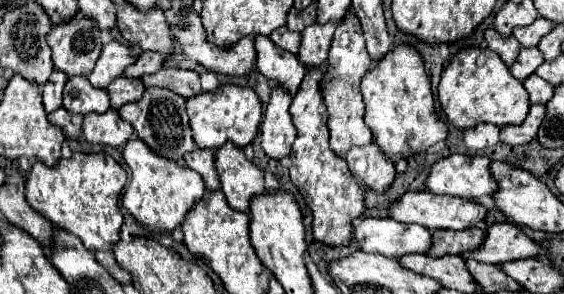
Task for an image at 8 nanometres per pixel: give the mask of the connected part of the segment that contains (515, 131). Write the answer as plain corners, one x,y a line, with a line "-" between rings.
531,105
529,115
521,125
501,127
501,141
507,143
507,145
525,145
525,143
529,143
535,137
543,117
545,117
545,105

